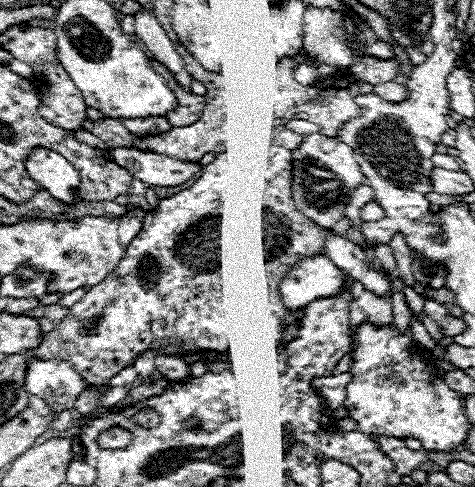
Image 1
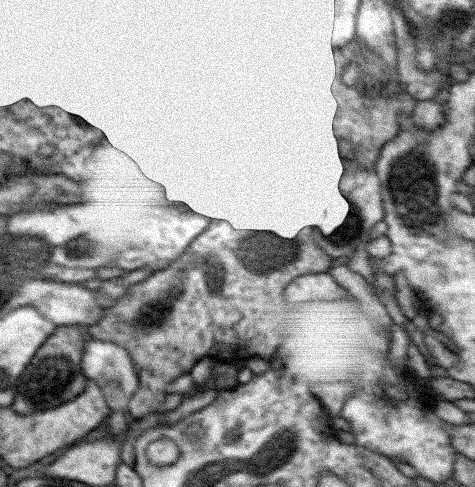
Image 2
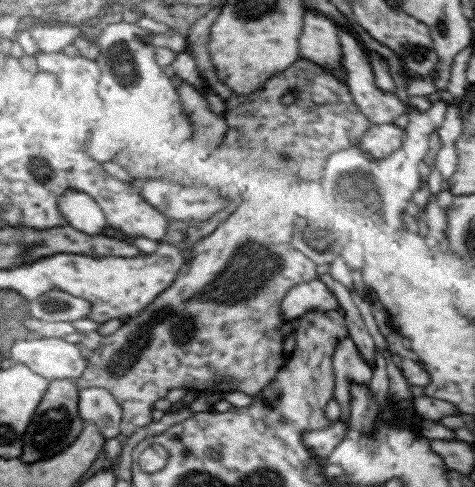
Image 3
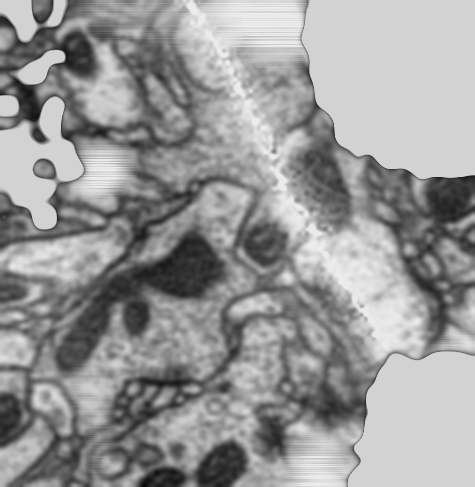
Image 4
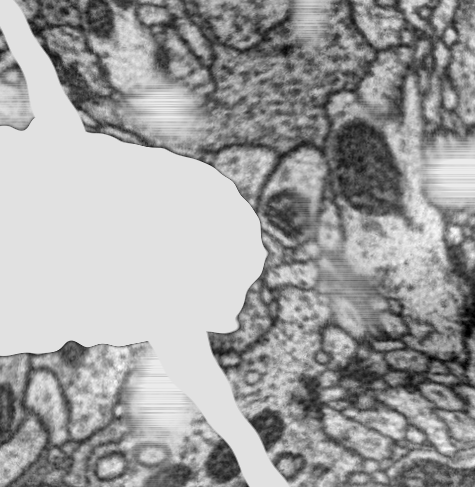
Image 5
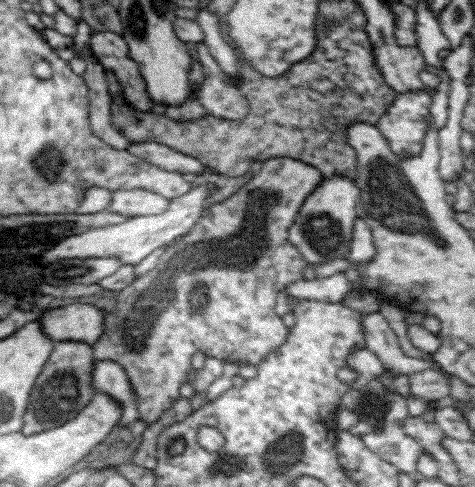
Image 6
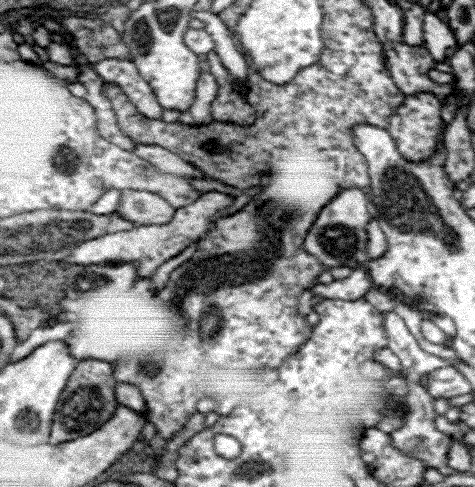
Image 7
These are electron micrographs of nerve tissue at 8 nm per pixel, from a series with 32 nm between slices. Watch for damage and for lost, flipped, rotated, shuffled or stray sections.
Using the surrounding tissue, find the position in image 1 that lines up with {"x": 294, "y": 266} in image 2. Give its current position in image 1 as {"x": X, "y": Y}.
{"x": 286, "y": 252}

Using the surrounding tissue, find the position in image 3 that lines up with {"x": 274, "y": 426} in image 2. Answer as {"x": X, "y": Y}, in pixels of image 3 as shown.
{"x": 258, "y": 465}

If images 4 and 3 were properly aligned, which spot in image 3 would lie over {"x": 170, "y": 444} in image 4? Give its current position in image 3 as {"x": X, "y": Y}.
{"x": 209, "y": 448}

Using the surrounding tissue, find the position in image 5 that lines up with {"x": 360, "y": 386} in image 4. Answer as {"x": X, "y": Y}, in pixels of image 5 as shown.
{"x": 390, "y": 355}

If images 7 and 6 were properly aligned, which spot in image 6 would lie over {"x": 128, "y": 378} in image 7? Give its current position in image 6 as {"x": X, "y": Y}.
{"x": 111, "y": 358}

